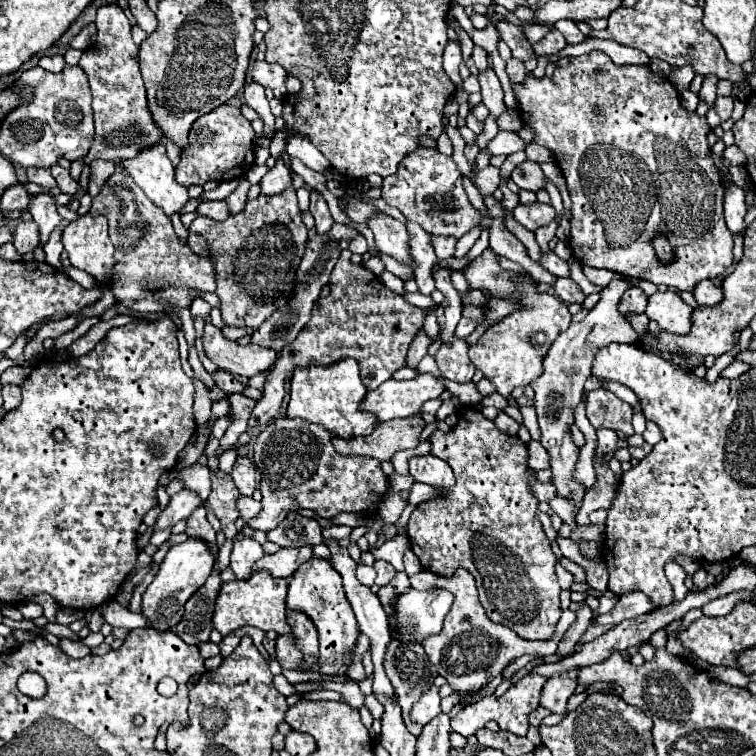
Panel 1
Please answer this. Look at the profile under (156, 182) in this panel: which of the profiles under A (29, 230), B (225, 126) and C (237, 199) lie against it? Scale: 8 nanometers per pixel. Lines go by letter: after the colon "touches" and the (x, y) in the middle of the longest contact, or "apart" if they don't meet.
A: apart
B: touches (177, 181)
C: apart

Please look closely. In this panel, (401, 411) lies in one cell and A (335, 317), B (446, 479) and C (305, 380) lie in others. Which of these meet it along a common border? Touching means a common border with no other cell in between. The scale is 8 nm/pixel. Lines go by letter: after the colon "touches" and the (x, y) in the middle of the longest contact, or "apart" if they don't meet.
A: touches (381, 383)
B: apart
C: touches (366, 411)

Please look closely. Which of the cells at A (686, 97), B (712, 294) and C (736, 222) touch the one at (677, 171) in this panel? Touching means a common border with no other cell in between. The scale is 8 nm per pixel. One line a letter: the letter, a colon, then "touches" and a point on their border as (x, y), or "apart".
A: touches (682, 105)
B: touches (702, 281)
C: touches (722, 210)

